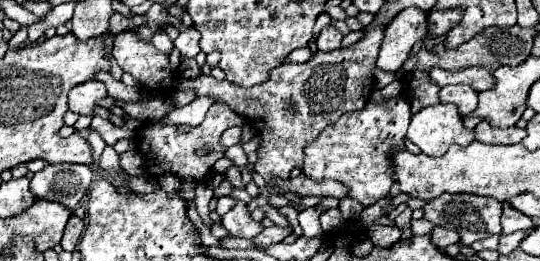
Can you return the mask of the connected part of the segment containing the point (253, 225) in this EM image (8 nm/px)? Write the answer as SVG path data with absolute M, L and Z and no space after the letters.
M238 200L236 206L222 216L222 226L230 236L236 238L254 238L254 234L262 232L262 224L250 218L250 212L246 210L246 204L242 200Z

